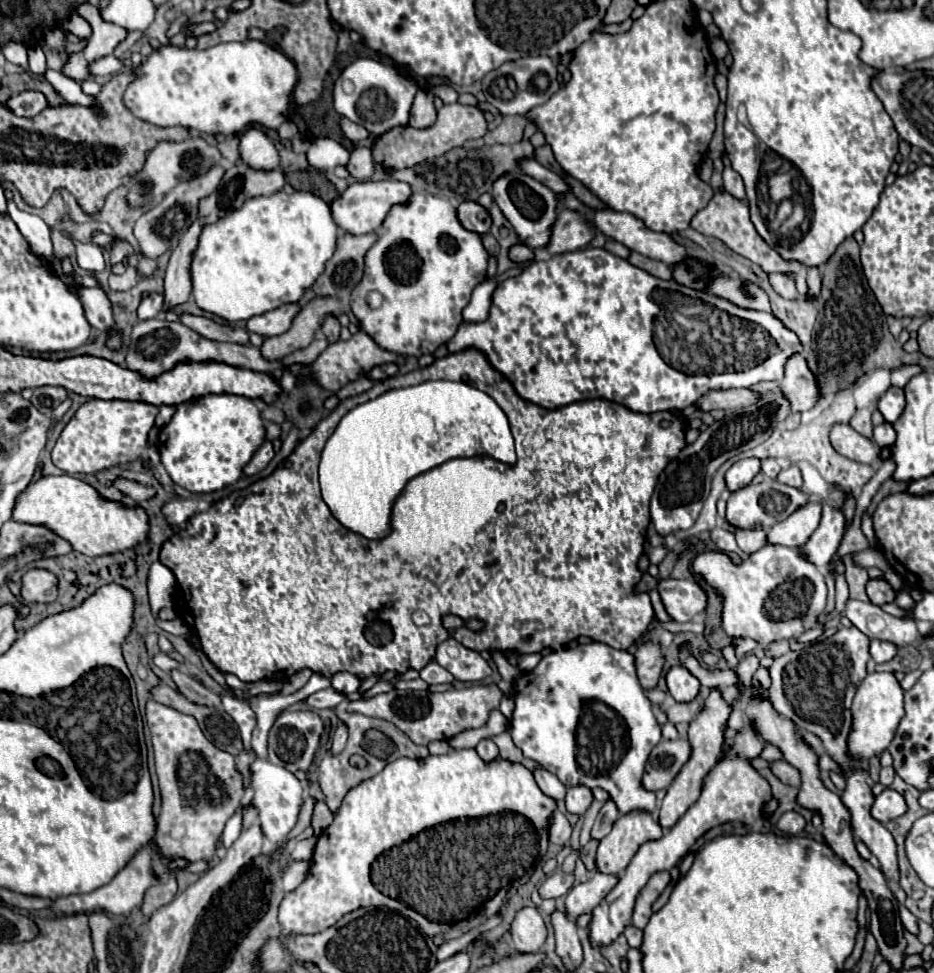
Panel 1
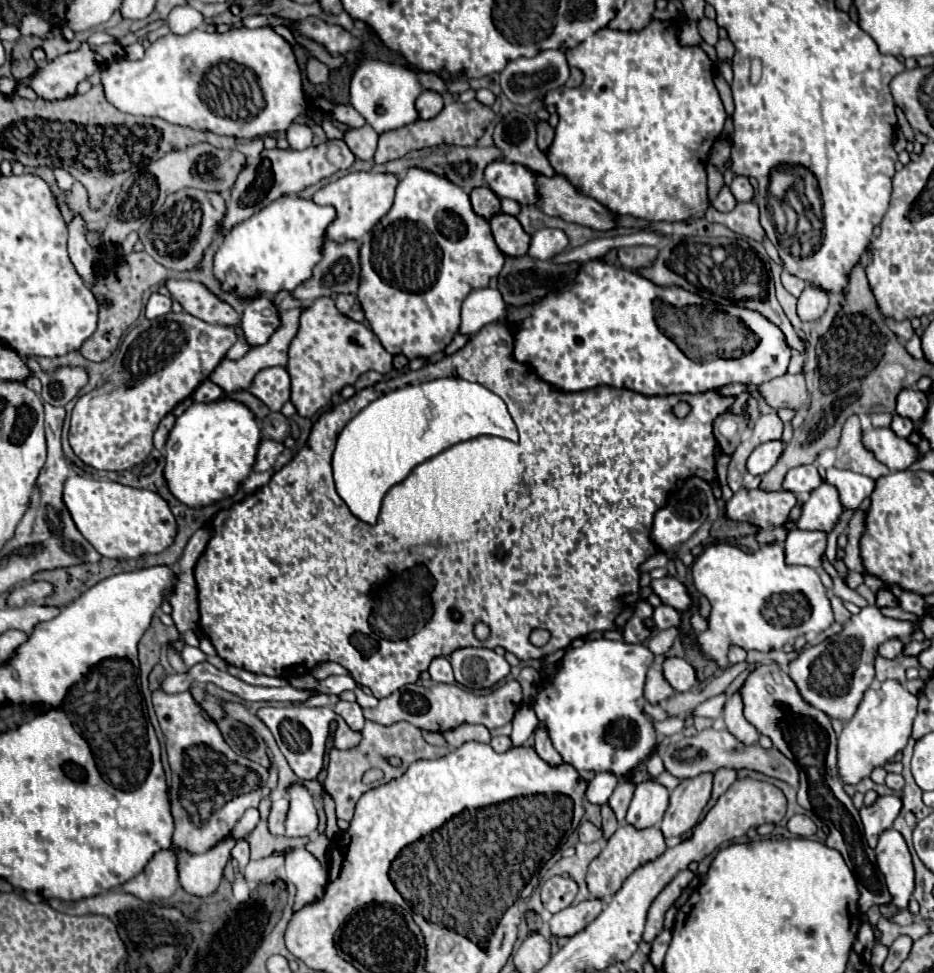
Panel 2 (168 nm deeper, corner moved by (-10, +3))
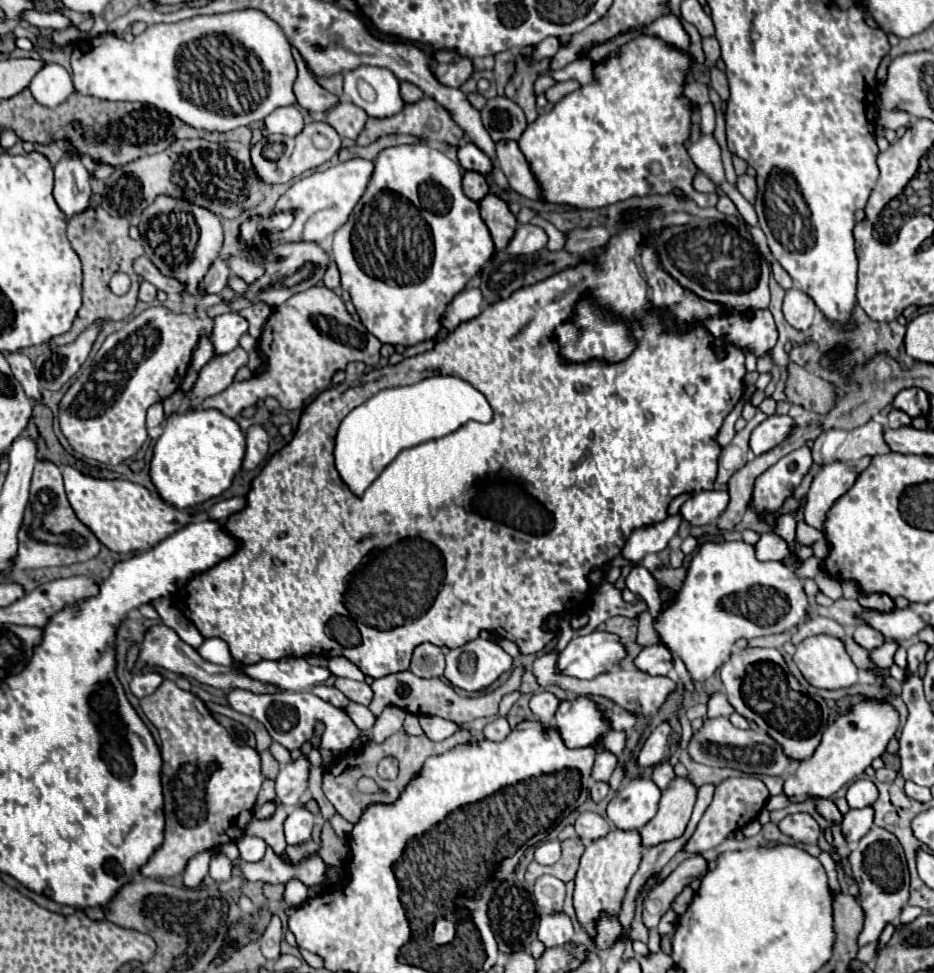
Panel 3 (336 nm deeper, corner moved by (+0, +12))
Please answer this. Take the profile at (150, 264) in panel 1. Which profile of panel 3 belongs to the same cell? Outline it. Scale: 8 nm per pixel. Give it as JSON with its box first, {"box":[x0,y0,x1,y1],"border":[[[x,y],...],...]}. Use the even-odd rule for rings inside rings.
{"box":[49,206,143,346],"border":[[[97,206],[93,210],[87,208],[79,214],[75,214],[73,218],[69,218],[67,236],[69,236],[69,242],[83,264],[83,306],[79,308],[71,330],[57,336],[57,338],[51,338],[49,346],[73,342],[73,338],[77,338],[77,334],[81,330],[85,330],[85,326],[89,326],[89,322],[95,322],[97,318],[105,318],[107,322],[109,320],[123,320],[135,310],[135,304],[137,304],[139,278],[133,270],[133,258],[139,258],[143,254],[143,246],[137,240],[129,238],[129,220],[115,218],[115,216],[107,214],[101,206]],[[97,226],[99,226],[99,232],[97,232]],[[119,270],[129,274],[129,278],[131,278],[131,290],[125,296],[115,296],[109,290],[109,280]]]}

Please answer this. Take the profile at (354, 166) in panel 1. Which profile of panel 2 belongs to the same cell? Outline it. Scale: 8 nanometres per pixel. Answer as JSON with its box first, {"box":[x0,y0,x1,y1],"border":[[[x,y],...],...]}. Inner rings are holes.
{"box":[345,125,379,161],"border":[[[365,125],[361,129],[349,129],[345,133],[345,143],[349,145],[349,149],[357,159],[373,161],[373,155],[377,149],[377,137],[379,135],[373,131],[373,127]]]}

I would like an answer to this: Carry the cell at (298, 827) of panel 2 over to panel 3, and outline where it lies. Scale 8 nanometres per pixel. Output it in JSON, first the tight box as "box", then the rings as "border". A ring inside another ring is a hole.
{"box":[285,804,315,844],"border":[[[301,804],[295,806],[289,814],[289,818],[285,820],[285,840],[287,840],[287,844],[307,842],[311,838],[313,824],[315,824],[313,814],[309,814]]]}

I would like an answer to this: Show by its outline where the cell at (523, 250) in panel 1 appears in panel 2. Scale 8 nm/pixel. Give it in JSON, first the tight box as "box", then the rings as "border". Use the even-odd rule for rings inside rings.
{"box":[491,213,531,257],"border":[[[505,213],[495,215],[491,219],[491,231],[495,235],[495,243],[505,255],[511,255],[511,257],[527,255],[531,237],[523,231],[521,223],[515,217]]]}

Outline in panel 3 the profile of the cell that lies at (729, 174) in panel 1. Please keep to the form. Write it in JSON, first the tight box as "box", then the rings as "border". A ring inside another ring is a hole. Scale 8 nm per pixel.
{"box":[737,174,757,204],"border":[[[747,174],[739,176],[737,190],[745,196],[747,202],[755,204],[755,196],[757,196],[757,180],[755,180],[755,176],[747,176]]]}

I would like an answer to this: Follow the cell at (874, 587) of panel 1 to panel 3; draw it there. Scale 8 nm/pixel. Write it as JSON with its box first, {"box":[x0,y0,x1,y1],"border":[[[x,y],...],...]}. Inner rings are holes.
{"box":[859,594,895,612],"border":[[[861,594],[859,604],[865,610],[875,610],[875,612],[891,612],[895,608],[893,600],[887,594]]]}

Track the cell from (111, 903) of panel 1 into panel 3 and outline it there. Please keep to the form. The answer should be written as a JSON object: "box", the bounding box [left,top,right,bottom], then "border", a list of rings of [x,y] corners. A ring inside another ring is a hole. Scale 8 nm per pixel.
{"box":[141,680,263,878],"border":[[[163,680],[161,686],[141,698],[141,710],[151,720],[151,724],[159,730],[161,736],[161,754],[163,754],[163,796],[165,796],[165,842],[151,856],[151,860],[141,868],[141,874],[147,878],[175,878],[183,874],[183,870],[165,870],[165,866],[187,866],[187,862],[199,854],[213,850],[227,842],[237,842],[253,818],[253,806],[263,784],[259,754],[249,746],[239,746],[231,738],[231,734],[213,718],[207,710],[205,702],[195,694],[181,690],[173,680]]]}

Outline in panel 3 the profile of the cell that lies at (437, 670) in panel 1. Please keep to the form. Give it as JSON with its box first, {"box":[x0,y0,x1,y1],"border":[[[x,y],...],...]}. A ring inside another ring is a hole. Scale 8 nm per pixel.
{"box":[411,644,445,678],"border":[[[419,644],[413,650],[413,658],[411,658],[411,672],[415,676],[421,678],[441,678],[443,676],[443,668],[445,668],[445,658],[439,646],[435,644]]]}

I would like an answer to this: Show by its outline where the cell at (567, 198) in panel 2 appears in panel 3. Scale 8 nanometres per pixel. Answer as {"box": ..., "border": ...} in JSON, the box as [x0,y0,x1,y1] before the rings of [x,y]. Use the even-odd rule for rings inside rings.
{"box":[497,140,539,200],"border":[[[501,140],[497,142],[497,160],[501,170],[505,172],[511,190],[517,194],[537,200],[539,198],[539,186],[529,170],[529,164],[525,162],[525,156],[519,150],[519,144],[515,140]]]}

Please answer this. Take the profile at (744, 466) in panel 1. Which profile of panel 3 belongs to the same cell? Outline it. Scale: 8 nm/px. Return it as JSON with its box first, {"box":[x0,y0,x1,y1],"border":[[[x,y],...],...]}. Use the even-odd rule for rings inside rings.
{"box":[751,414,795,454],"border":[[[773,414],[767,416],[767,420],[763,420],[751,434],[751,450],[753,454],[763,454],[771,448],[775,448],[777,444],[781,444],[785,438],[789,438],[791,430],[795,426],[795,420],[791,416],[781,416],[781,414]]]}

